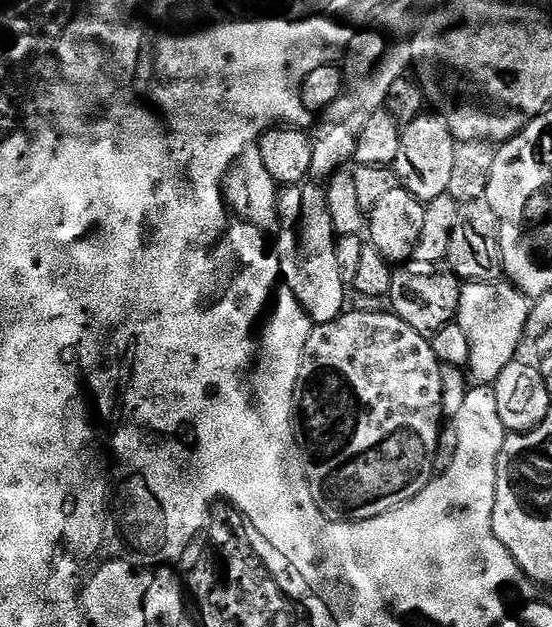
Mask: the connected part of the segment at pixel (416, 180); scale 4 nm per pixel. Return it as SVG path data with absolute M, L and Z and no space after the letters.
M441 115L417 116L413 122L402 128L400 138L400 154L396 154L396 162L392 165L398 176L399 185L407 188L411 194L423 202L432 198L440 198L448 190L452 179L456 150L454 136L450 133L445 119Z

